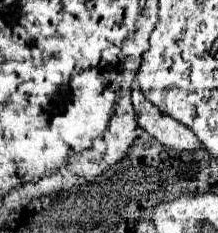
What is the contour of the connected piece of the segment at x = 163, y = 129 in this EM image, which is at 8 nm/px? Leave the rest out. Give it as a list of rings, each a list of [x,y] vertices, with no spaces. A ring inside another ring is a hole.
[[[134,78],[134,84],[132,84],[132,104],[138,114],[138,124],[146,128],[164,146],[176,152],[192,152],[192,150],[202,148],[200,140],[196,140],[194,132],[188,126],[164,114],[146,98],[146,94],[138,86],[138,78]]]

